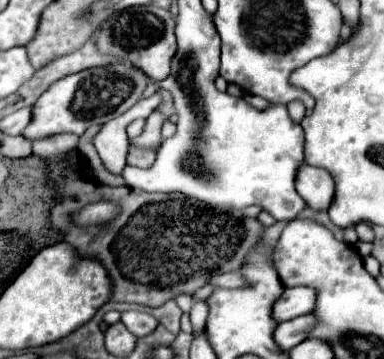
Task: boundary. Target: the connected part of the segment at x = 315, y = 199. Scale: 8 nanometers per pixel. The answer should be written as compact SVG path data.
M303 165L297 175L297 193L313 211L327 211L335 197L335 183L331 175L319 167Z

